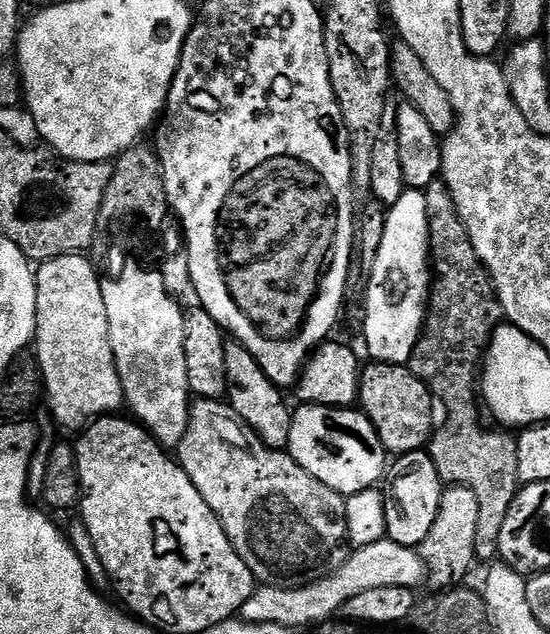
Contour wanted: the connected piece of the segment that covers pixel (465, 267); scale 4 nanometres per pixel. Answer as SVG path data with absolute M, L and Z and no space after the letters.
M439 180L428 184L424 193L430 217L432 285L426 323L422 325L422 335L408 365L429 386L441 409L443 406L450 413L446 426L439 425L430 435L428 453L443 483L463 486L476 495L480 520L476 520L474 556L479 563L490 564L498 558L500 528L504 528L504 516L508 516L508 508L512 508L512 500L520 489L516 472L517 437L498 428L489 430L478 415L480 394L476 387L480 382L480 363L490 345L491 333L499 325L502 306L494 295L486 265L476 256L476 248L472 248L472 240L456 212L446 183Z

